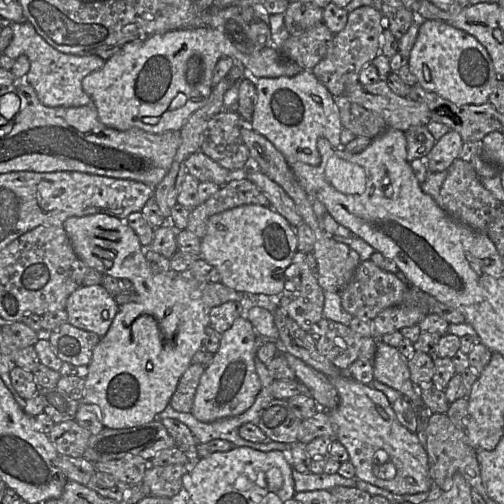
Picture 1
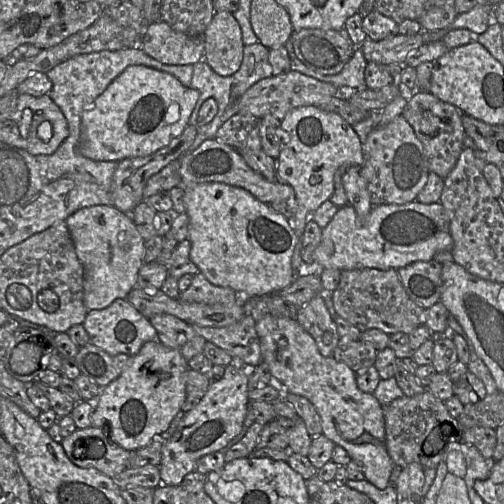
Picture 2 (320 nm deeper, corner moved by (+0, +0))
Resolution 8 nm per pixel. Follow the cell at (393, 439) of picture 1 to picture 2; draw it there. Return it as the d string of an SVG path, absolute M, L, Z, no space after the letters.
M267 313L257 320L256 331L262 361L268 364L271 374L281 381L282 392L307 398L321 418L323 435L348 452L351 459L362 467L367 481L378 489L386 488L393 462L385 444L383 406L377 398L358 388L356 373L345 363L323 356L314 338L296 319Z

